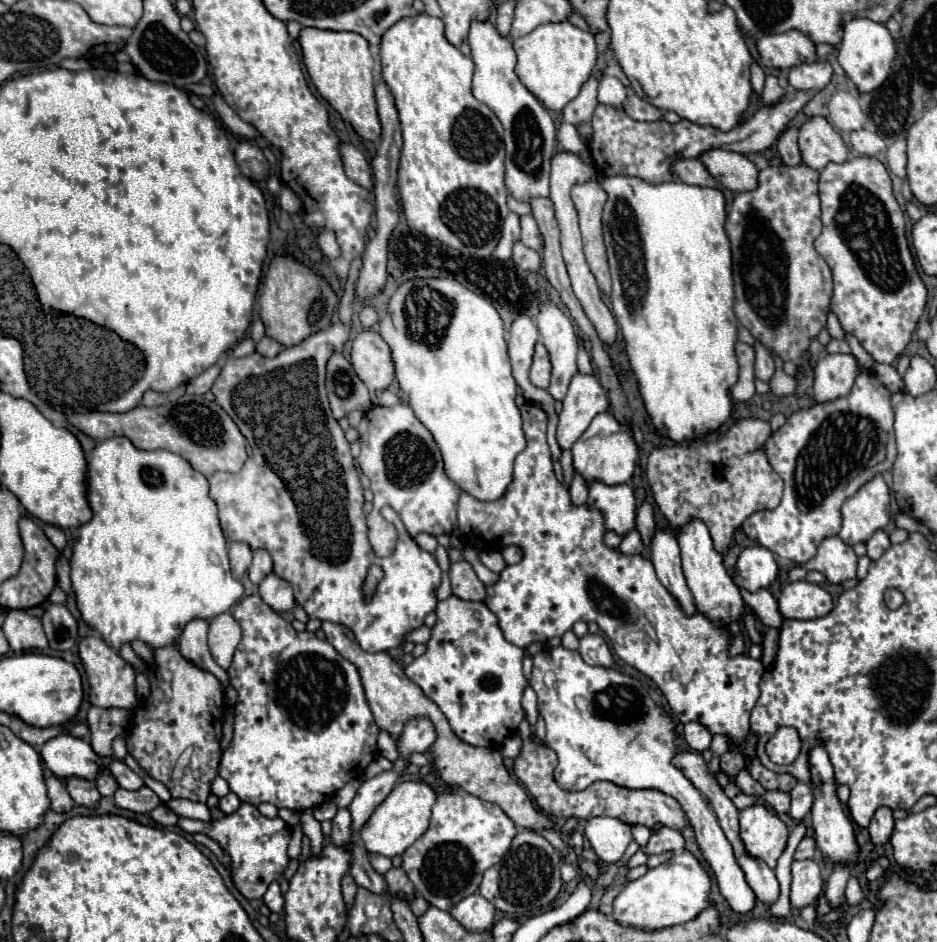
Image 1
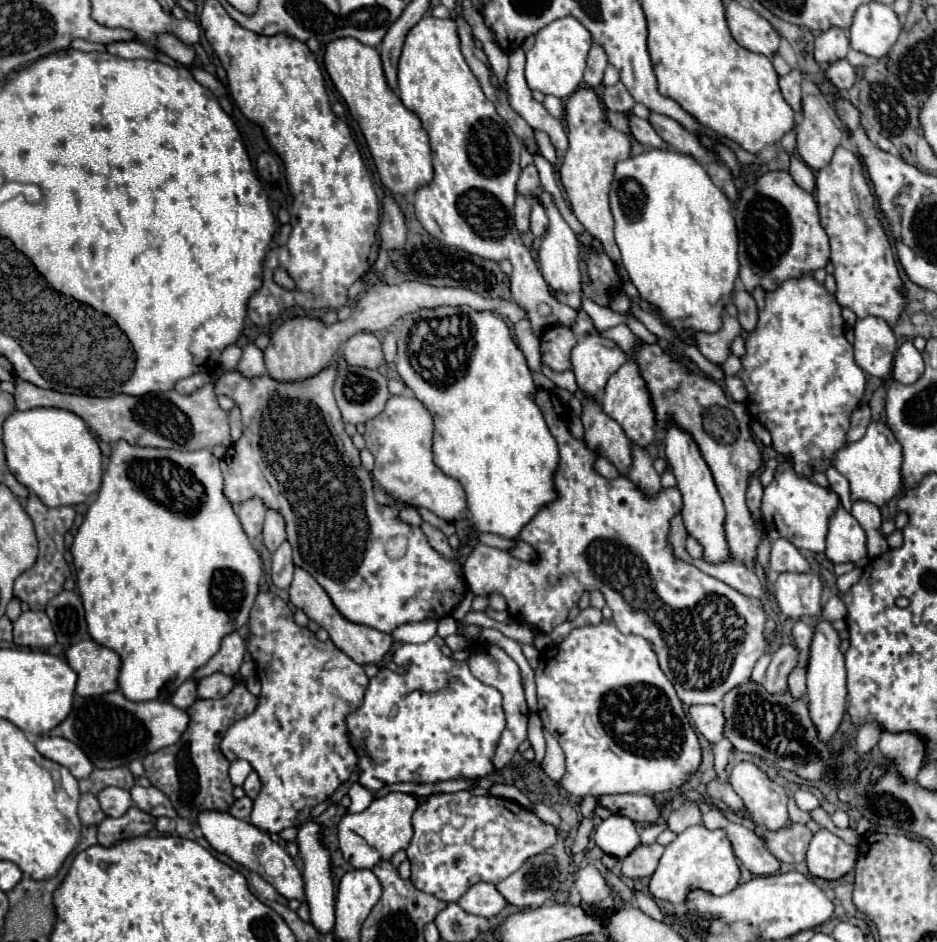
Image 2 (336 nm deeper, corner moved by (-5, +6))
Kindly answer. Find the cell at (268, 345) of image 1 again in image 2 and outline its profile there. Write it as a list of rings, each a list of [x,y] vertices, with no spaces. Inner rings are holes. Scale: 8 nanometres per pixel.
[[[250,343],[244,347],[244,353],[242,353],[242,359],[240,363],[236,365],[236,371],[240,371],[242,375],[246,375],[248,379],[252,377],[258,377],[258,375],[264,375],[266,373],[266,365],[264,365],[264,355],[262,351]]]

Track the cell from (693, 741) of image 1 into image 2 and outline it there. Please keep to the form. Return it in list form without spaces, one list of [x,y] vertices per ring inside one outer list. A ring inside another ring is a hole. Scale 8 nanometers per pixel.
[[[692,705],[690,717],[696,729],[708,741],[720,741],[724,737],[724,715],[722,709],[716,705]]]

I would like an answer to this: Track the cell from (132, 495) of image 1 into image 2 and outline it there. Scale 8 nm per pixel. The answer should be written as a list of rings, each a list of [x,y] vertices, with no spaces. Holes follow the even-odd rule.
[[[118,441],[112,447],[112,455],[102,479],[102,487],[98,491],[96,501],[88,507],[84,521],[74,537],[72,543],[72,555],[74,555],[74,567],[76,568],[76,587],[84,601],[86,611],[86,623],[90,637],[112,651],[120,655],[120,675],[118,675],[118,687],[122,689],[126,699],[134,701],[168,701],[174,691],[194,675],[194,671],[210,661],[220,649],[222,639],[228,633],[238,631],[244,627],[250,619],[250,609],[254,605],[254,599],[258,595],[258,585],[262,577],[262,559],[250,545],[248,535],[242,531],[242,523],[238,515],[234,513],[230,501],[224,495],[224,479],[220,471],[220,461],[212,455],[210,449],[200,451],[174,451],[174,449],[152,449],[152,447],[138,447],[130,445],[126,441]]]

